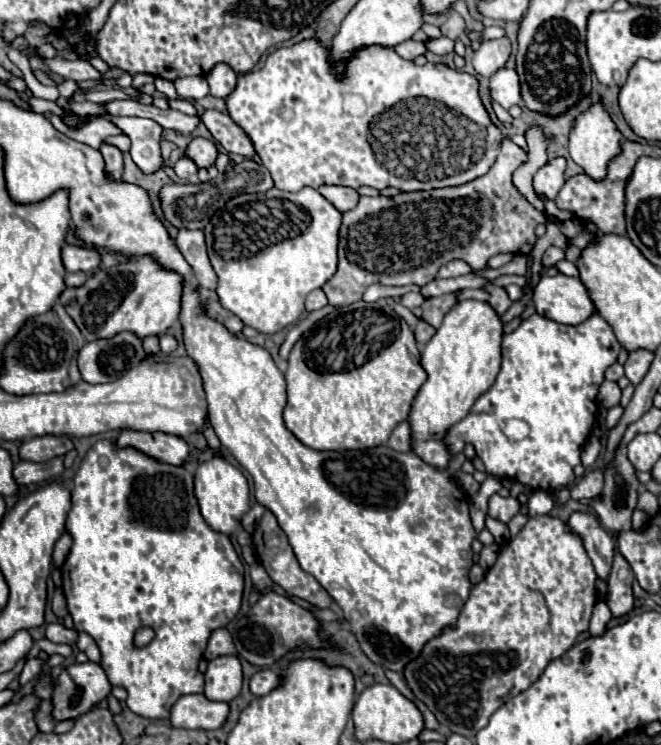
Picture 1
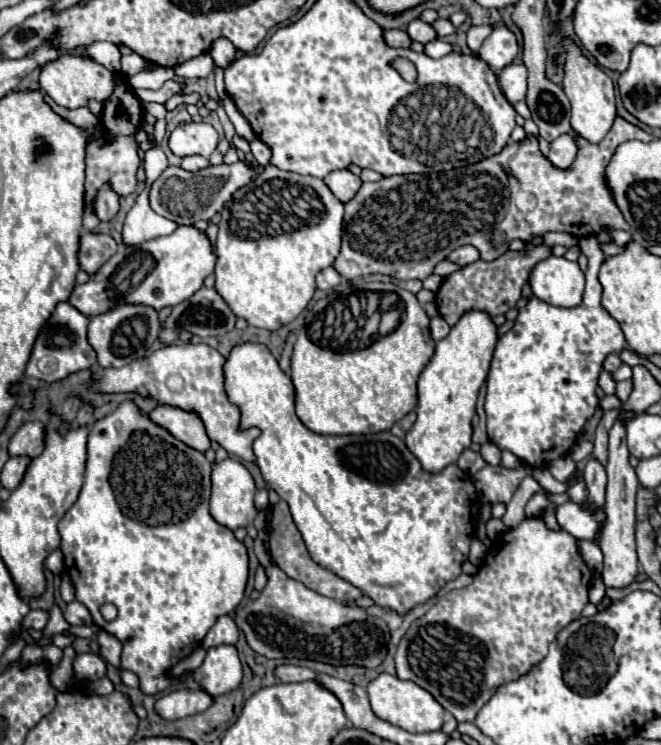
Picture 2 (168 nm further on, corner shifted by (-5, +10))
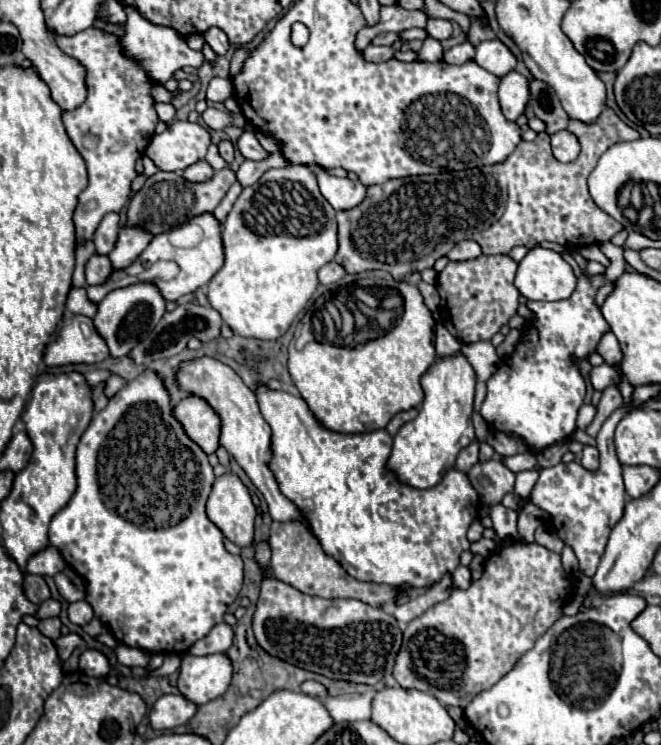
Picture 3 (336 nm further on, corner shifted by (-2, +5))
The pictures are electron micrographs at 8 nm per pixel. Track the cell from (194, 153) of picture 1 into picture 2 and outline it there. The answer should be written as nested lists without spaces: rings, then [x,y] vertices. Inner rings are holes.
[[[204,122],[180,124],[170,136],[170,150],[180,158],[192,154],[208,158],[216,150],[216,144],[218,144],[218,132]]]

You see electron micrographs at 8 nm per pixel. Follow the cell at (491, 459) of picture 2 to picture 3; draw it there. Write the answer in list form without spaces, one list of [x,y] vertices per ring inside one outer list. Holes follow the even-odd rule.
[[[523,453],[523,455],[515,455],[515,457],[507,457],[503,459],[509,469],[513,473],[519,473],[519,471],[525,471],[525,469],[535,469],[535,455],[533,453]]]

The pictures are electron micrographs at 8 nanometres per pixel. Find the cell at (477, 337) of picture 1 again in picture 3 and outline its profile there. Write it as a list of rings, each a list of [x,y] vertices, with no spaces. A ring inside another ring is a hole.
[[[459,353],[451,359],[439,359],[421,379],[425,401],[419,407],[419,415],[413,421],[407,421],[401,425],[401,429],[393,437],[393,449],[387,459],[387,469],[397,475],[397,479],[409,487],[415,489],[429,489],[441,483],[447,471],[455,467],[455,459],[463,447],[467,447],[475,439],[475,431],[471,425],[471,413],[473,413],[473,395],[475,395],[475,371],[469,365],[469,361]]]

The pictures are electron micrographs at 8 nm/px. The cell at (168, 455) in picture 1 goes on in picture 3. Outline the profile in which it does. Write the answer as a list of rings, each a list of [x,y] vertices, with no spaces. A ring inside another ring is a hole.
[[[197,395],[185,397],[175,407],[175,417],[183,423],[187,435],[209,455],[219,449],[221,417],[217,411]]]

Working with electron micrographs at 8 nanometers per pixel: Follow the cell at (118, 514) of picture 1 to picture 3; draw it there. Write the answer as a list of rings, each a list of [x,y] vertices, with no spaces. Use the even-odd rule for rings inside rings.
[[[151,369],[143,371],[137,379],[129,381],[121,391],[117,391],[109,399],[109,403],[103,411],[93,415],[91,425],[85,429],[85,433],[77,445],[75,475],[77,475],[77,489],[73,493],[71,501],[59,513],[55,513],[49,523],[49,543],[55,545],[61,551],[67,565],[85,579],[87,601],[91,603],[95,615],[109,627],[109,631],[115,635],[115,639],[119,643],[137,647],[137,649],[145,649],[149,653],[181,653],[181,651],[187,653],[189,647],[197,639],[205,637],[213,629],[213,625],[223,621],[227,607],[237,599],[241,585],[243,585],[243,561],[241,561],[241,557],[225,551],[223,533],[205,515],[205,503],[207,503],[207,497],[209,497],[213,481],[215,481],[213,467],[209,465],[203,449],[195,441],[191,441],[191,437],[185,433],[183,425],[175,419],[171,395],[163,383],[163,377],[159,377],[157,371],[151,371]]]

